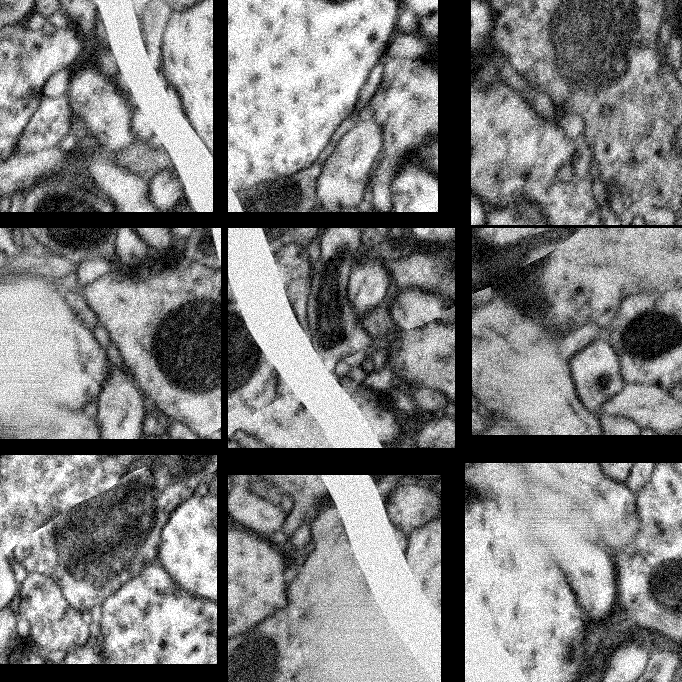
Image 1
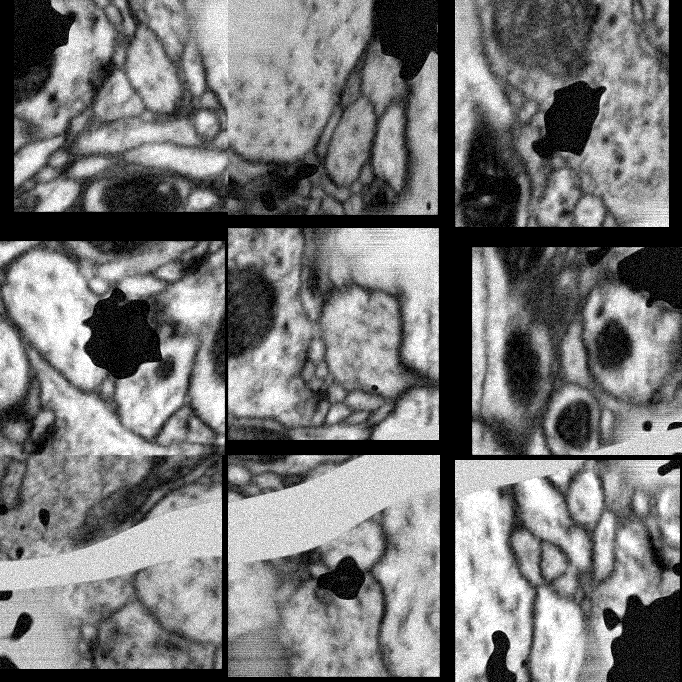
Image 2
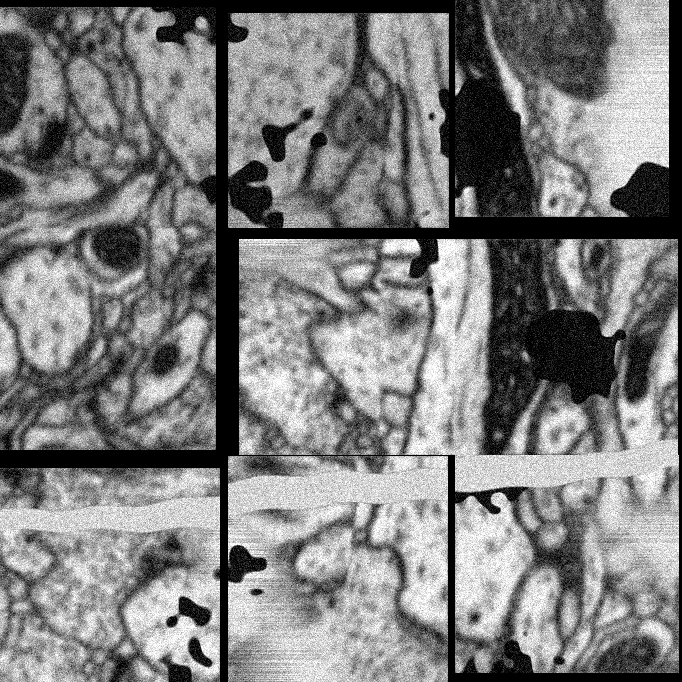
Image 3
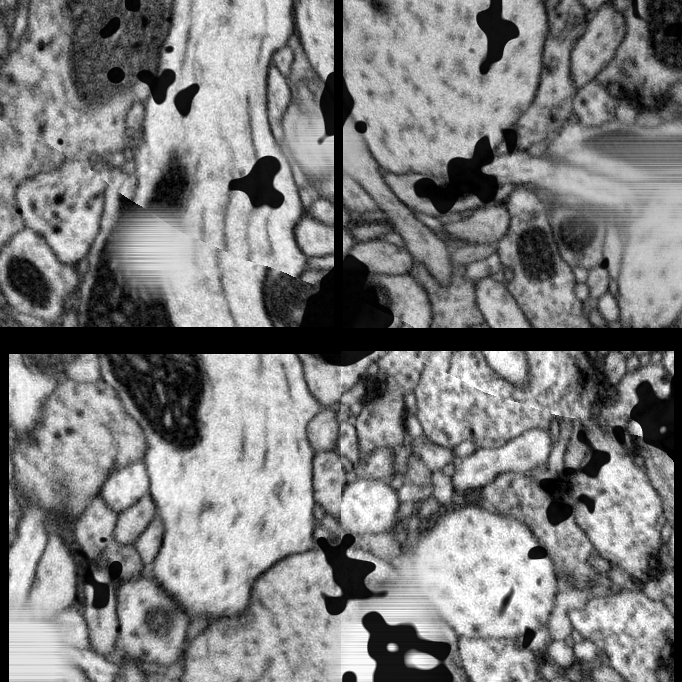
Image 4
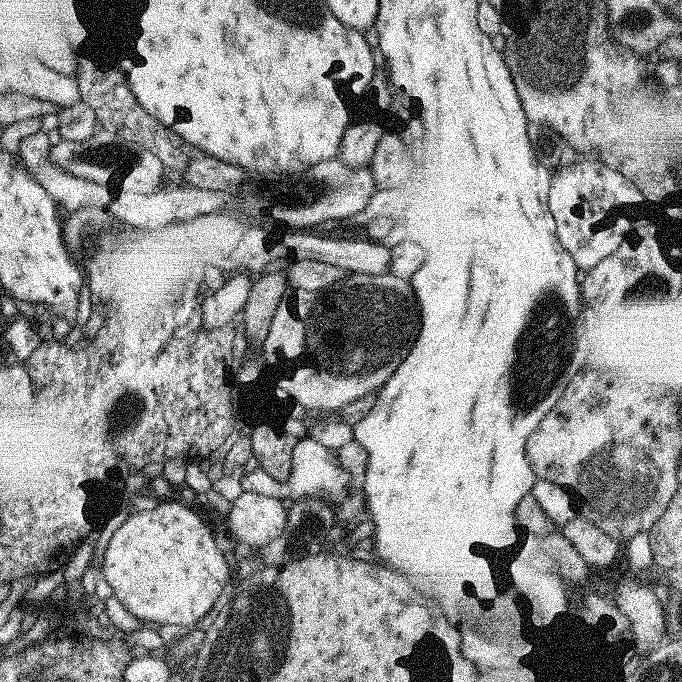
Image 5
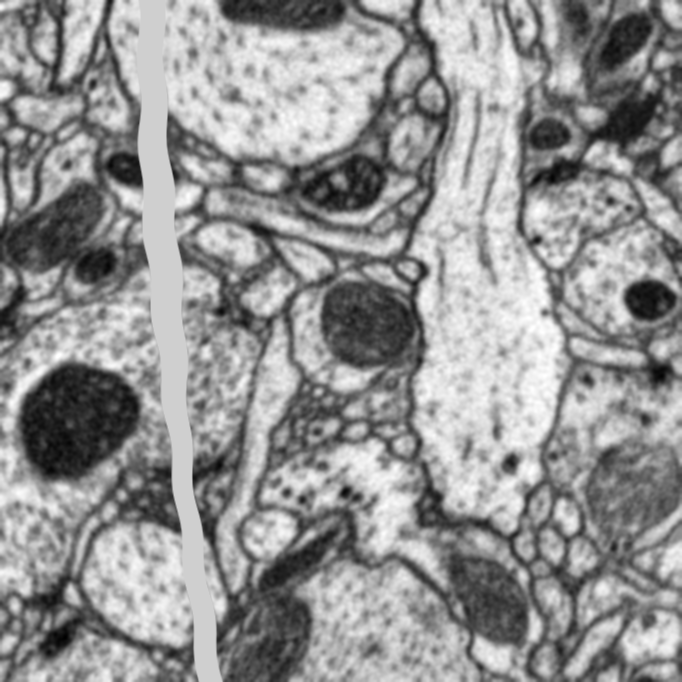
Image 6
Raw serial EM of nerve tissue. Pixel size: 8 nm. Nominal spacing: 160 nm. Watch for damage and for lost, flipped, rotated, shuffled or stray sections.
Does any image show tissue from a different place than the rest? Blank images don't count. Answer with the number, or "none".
none

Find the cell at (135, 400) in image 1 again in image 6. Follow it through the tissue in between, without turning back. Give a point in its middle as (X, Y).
(269, 296)

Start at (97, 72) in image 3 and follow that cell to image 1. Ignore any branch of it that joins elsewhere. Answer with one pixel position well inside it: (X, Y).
(93, 98)

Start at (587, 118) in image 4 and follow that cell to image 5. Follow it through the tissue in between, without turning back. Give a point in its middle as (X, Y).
(76, 123)

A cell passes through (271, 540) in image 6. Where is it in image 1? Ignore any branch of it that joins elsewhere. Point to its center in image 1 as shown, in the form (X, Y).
(410, 506)

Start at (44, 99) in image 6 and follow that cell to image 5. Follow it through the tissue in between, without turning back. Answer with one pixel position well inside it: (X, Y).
(5, 110)

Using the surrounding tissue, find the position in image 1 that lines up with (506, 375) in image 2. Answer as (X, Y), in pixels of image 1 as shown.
(538, 342)

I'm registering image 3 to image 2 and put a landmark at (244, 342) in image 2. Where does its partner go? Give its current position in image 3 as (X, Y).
(279, 377)

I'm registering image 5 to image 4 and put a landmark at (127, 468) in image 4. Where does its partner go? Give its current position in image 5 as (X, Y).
(554, 470)

